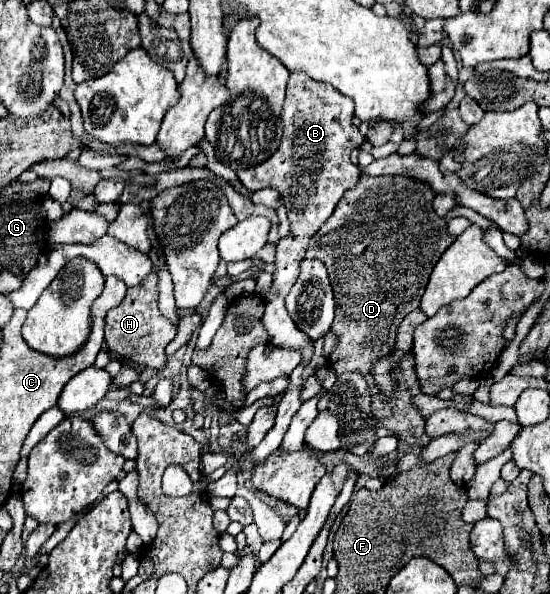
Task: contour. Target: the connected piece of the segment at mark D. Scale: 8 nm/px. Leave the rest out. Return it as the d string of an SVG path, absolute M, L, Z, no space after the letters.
M361 175L359 183L345 191L343 199L337 203L333 215L323 223L323 227L311 237L311 243L307 247L305 257L307 259L319 259L325 263L331 279L331 287L335 293L335 321L333 321L333 333L337 335L337 345L333 353L329 355L329 367L333 369L335 375L341 375L343 371L359 371L371 393L373 393L373 417L381 427L391 429L401 441L407 445L415 447L427 447L431 437L425 433L423 427L423 417L415 405L411 405L411 397L421 393L421 385L415 379L415 363L413 355L405 355L405 359L399 363L399 369L395 369L397 377L405 375L405 381L399 383L399 395L395 397L393 405L385 405L379 399L379 389L375 387L371 379L371 363L383 355L387 355L395 343L395 331L399 323L405 319L407 313L415 311L419 307L421 295L425 291L427 279L443 251L453 243L455 237L447 233L447 223L435 215L431 201L435 193L419 181L413 179L403 179L403 177L391 177L391 175L381 175L381 177L371 177L371 175Z

